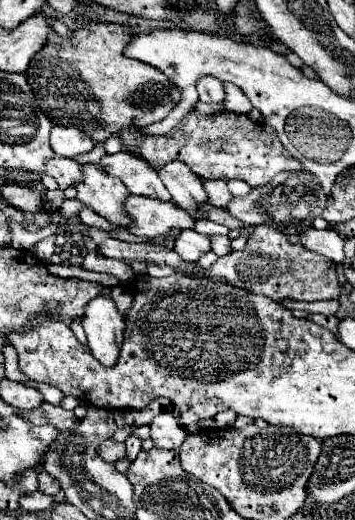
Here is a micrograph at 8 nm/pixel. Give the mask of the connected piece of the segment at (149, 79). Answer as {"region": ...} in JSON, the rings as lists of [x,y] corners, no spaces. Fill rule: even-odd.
{"region":[[[84,24],[68,38],[50,30],[46,46],[34,54],[26,70],[28,84],[54,126],[74,126],[98,142],[106,142],[128,126],[150,126],[168,116],[180,102],[180,90],[150,64],[126,58],[122,50],[130,30],[120,24]]]}

